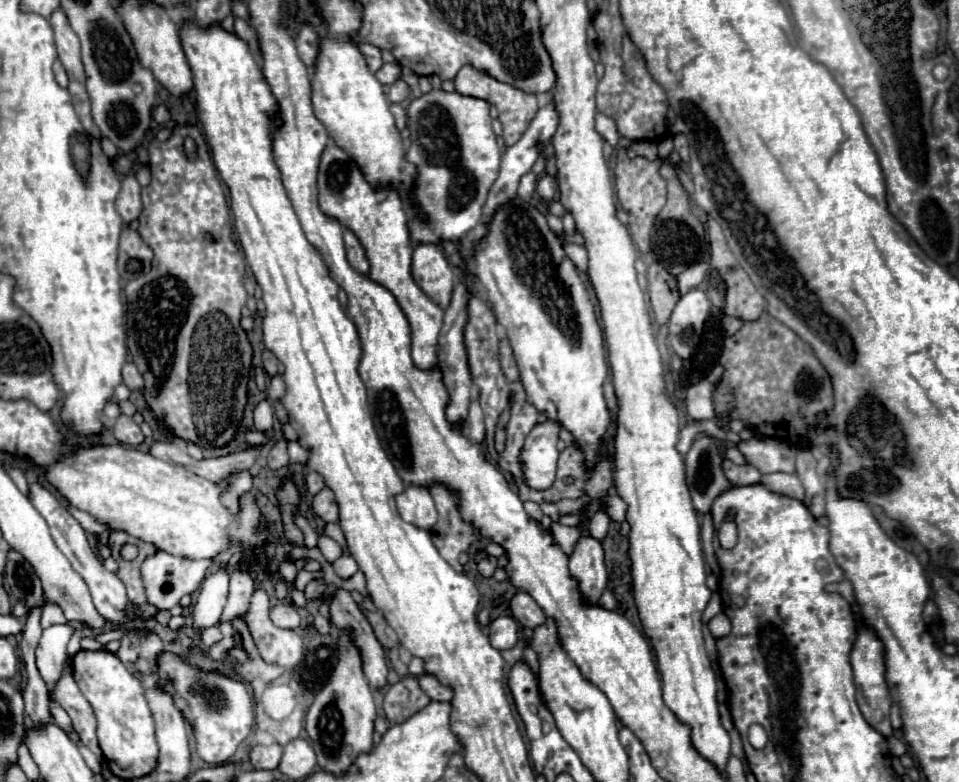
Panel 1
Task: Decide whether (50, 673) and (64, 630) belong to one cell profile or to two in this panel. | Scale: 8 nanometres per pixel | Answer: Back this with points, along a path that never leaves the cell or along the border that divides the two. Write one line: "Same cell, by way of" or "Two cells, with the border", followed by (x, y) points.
Same cell, by way of (46, 661)

